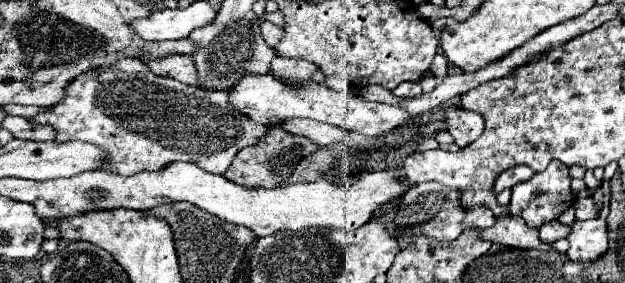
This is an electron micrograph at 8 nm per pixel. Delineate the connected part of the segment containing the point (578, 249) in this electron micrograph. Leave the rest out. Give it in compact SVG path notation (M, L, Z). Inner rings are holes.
M595 217L589 221L575 221L573 231L567 237L571 249L567 257L573 261L595 261L607 251L607 221L603 217Z

